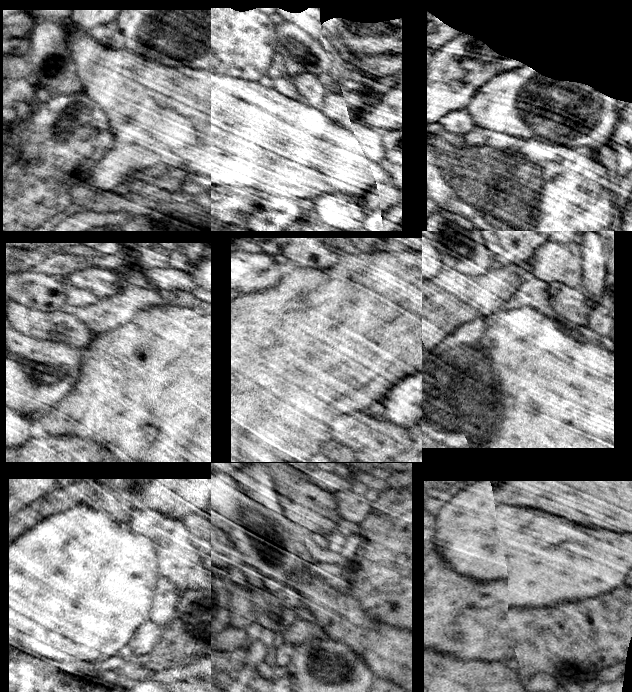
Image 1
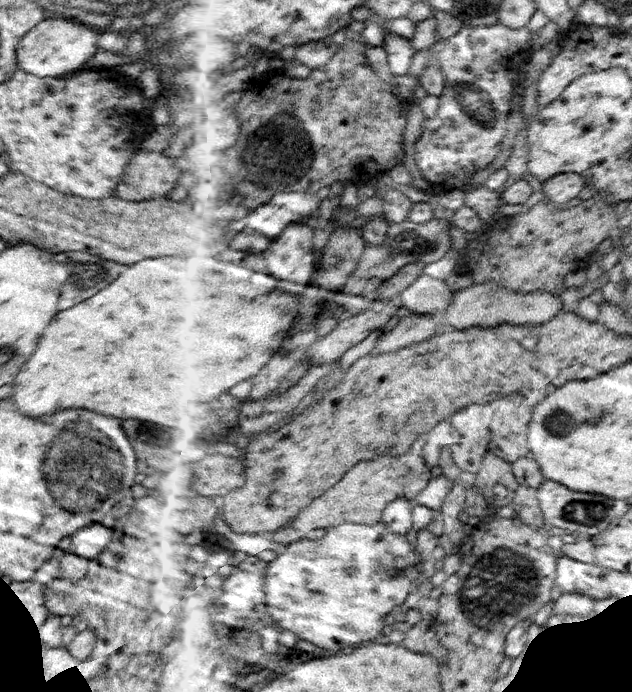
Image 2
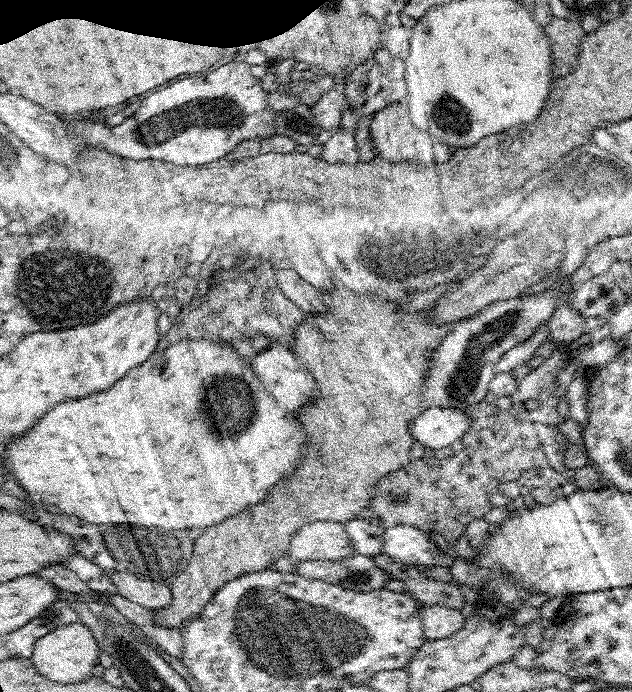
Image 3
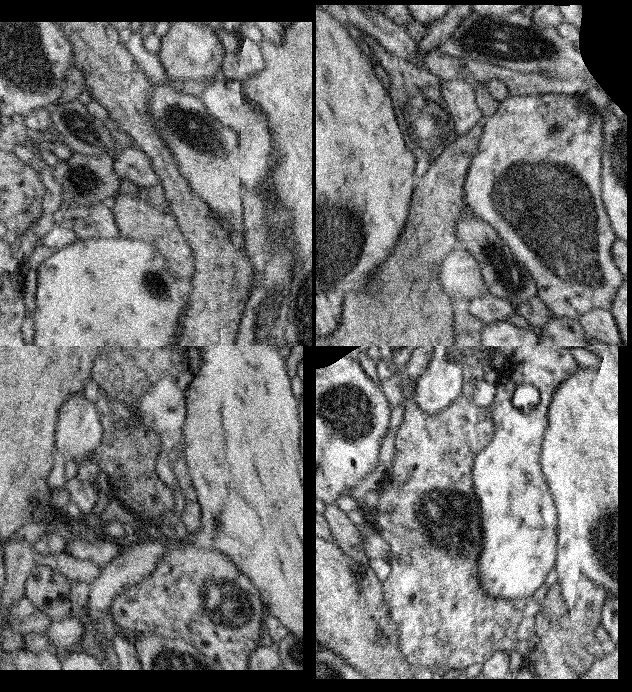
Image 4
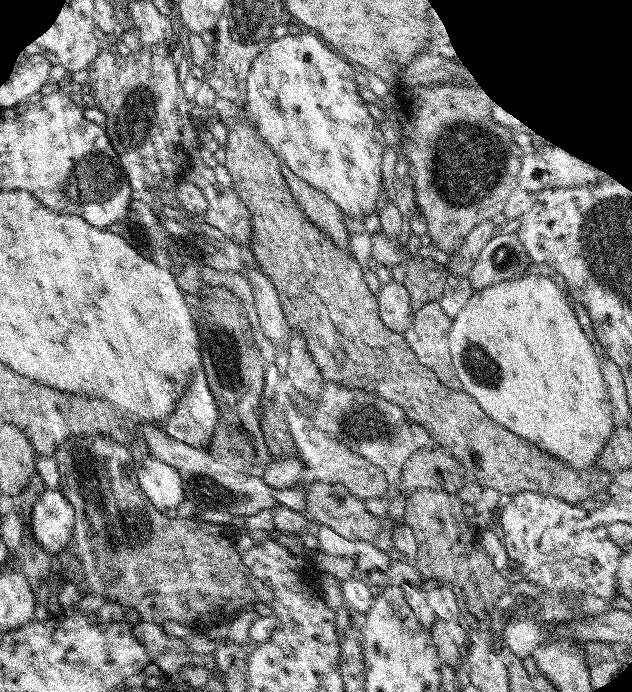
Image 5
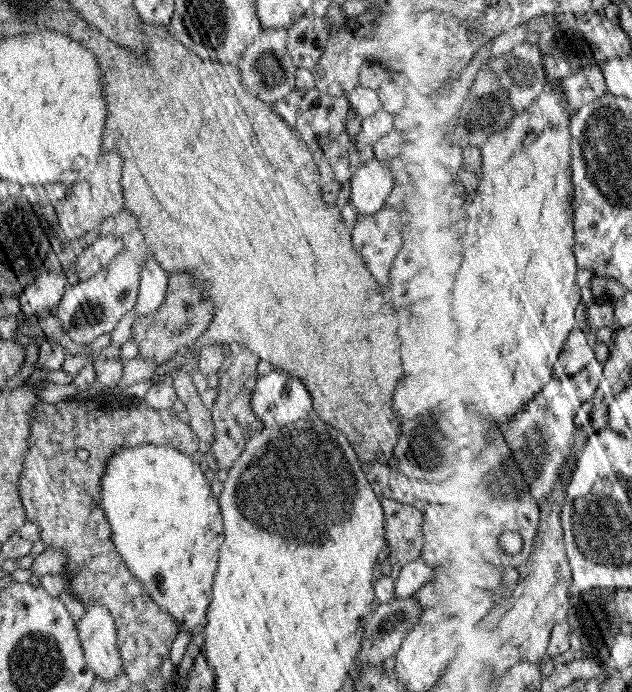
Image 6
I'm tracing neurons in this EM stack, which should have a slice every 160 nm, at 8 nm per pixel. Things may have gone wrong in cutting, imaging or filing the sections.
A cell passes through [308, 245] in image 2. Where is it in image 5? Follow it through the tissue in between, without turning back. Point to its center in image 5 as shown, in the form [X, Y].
[191, 428]

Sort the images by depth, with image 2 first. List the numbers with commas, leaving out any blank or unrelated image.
2, 5, 3, 4, 1, 6

